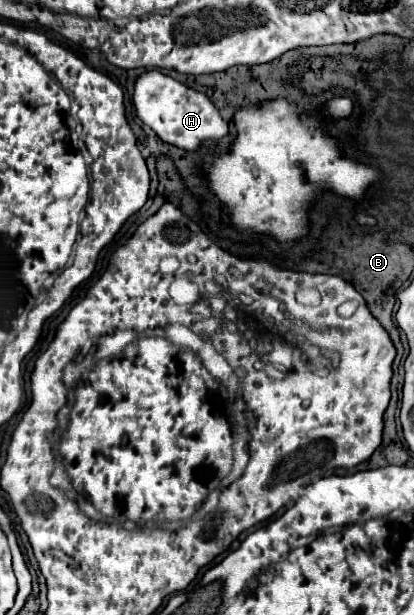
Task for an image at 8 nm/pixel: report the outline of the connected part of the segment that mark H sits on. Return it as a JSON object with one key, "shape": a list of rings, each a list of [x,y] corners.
{"shape":[[[159,70],[143,72],[137,78],[133,104],[135,104],[137,116],[147,126],[151,126],[163,142],[183,150],[197,150],[197,146],[203,140],[219,140],[229,132],[227,122],[219,116],[217,108],[211,104],[211,100],[205,94],[183,86],[181,82],[161,74]]]}

